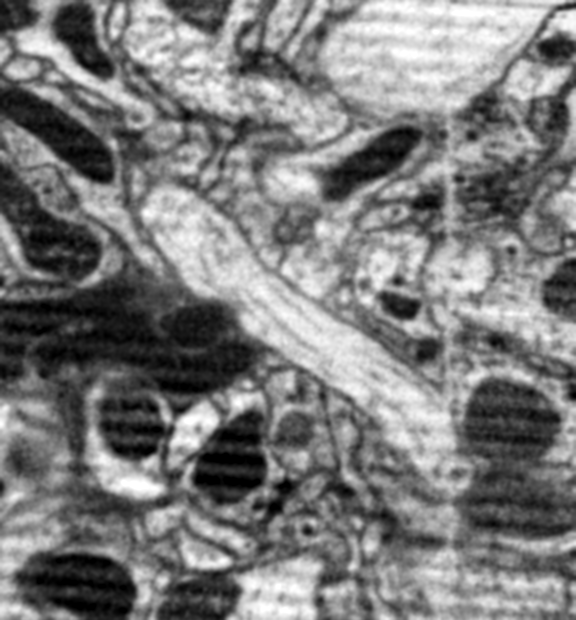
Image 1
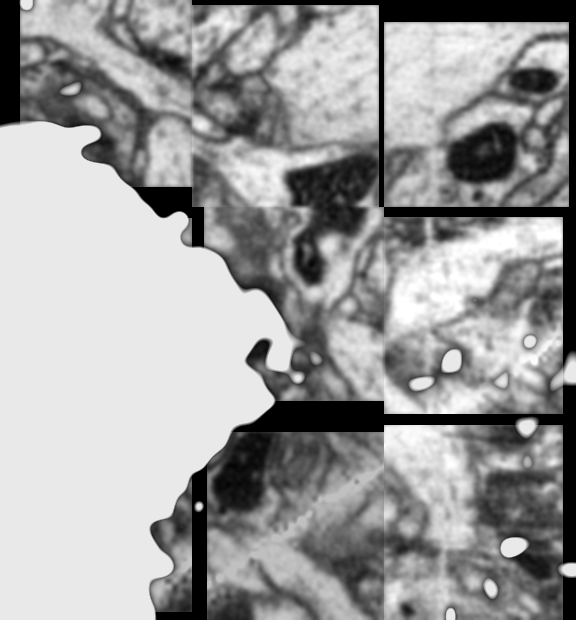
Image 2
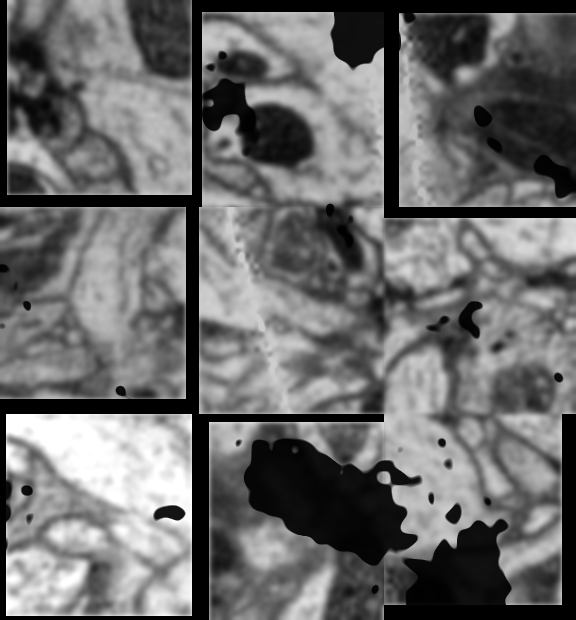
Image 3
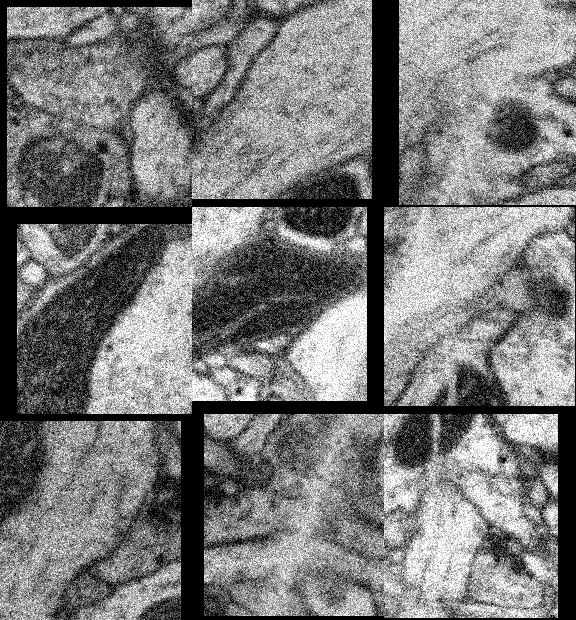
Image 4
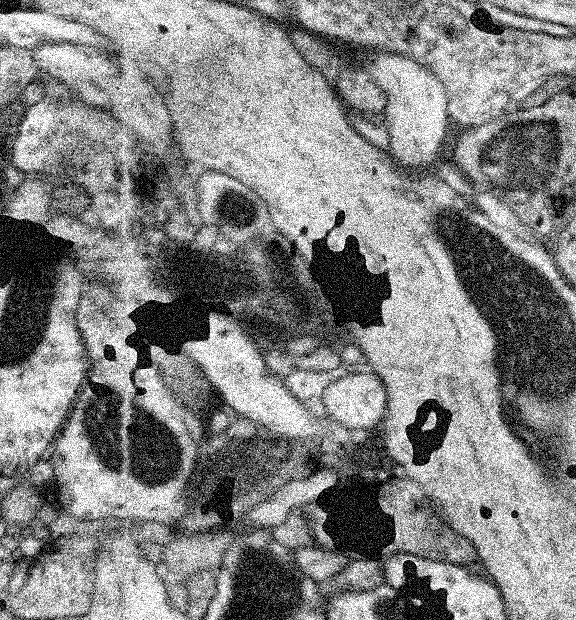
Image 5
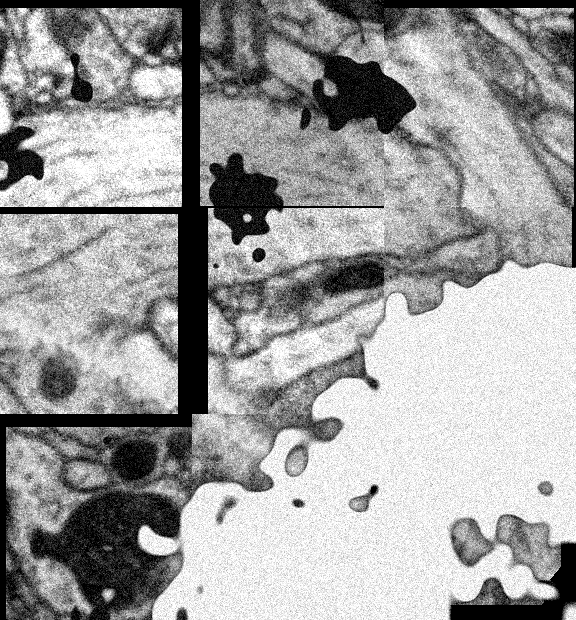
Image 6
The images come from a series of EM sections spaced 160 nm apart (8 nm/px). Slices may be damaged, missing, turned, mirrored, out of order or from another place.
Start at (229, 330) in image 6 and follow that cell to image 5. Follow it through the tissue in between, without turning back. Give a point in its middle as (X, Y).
(359, 401)

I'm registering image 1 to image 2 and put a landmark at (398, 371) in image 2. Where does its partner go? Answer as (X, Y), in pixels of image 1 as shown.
(419, 356)

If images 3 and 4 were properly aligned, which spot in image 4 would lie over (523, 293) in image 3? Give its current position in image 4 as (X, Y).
(57, 78)

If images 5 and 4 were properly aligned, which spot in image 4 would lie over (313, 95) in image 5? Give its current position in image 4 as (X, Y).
(246, 93)

